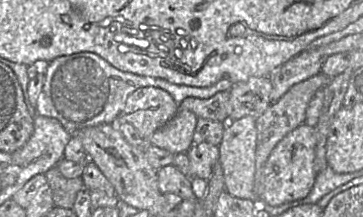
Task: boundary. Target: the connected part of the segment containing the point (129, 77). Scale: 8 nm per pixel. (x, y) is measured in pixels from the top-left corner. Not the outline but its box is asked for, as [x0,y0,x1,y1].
[35,52,233,134]

